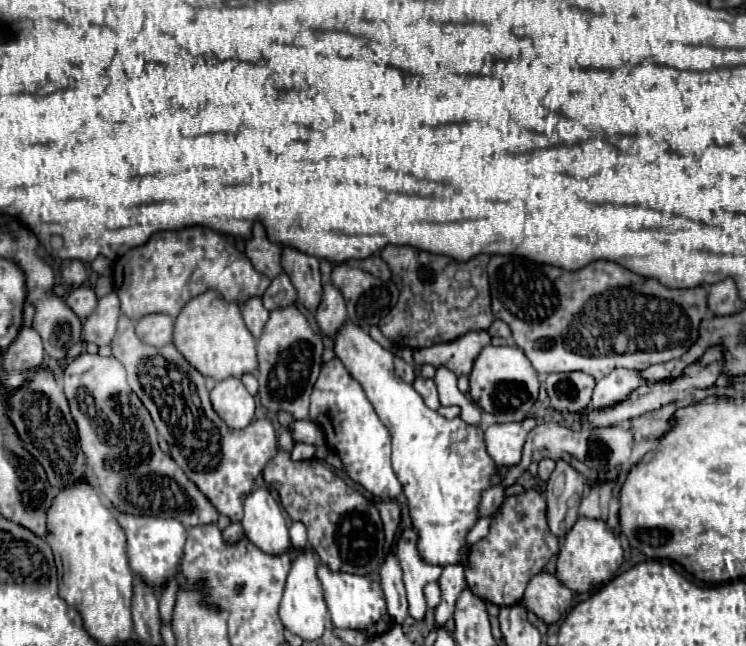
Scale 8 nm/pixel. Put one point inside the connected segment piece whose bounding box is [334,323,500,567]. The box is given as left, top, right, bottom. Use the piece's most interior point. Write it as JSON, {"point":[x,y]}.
{"point":[443,465]}

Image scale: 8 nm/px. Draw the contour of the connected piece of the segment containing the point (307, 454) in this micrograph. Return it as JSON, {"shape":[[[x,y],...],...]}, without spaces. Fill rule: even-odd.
{"shape":[[[296,443],[290,452],[293,461],[301,461],[314,458],[316,447],[313,445]]]}

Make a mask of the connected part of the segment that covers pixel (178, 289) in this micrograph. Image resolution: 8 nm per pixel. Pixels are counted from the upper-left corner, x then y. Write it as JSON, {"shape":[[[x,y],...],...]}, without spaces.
{"shape":[[[208,227],[154,233],[148,243],[130,249],[116,260],[113,278],[121,312],[132,321],[152,313],[178,317],[192,297],[208,289],[218,291],[226,301],[246,301],[248,297],[262,295],[270,285],[270,279],[260,275],[248,257],[240,253],[226,235]]]}

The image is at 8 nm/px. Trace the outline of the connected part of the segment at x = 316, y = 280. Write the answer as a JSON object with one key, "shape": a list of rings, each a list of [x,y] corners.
{"shape":[[[284,247],[282,267],[298,291],[298,301],[308,311],[316,311],[322,299],[322,279],[318,259],[292,247]]]}

